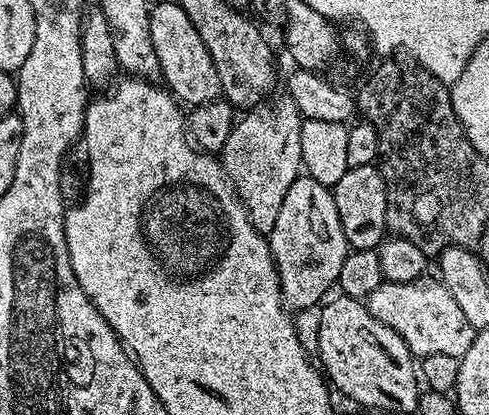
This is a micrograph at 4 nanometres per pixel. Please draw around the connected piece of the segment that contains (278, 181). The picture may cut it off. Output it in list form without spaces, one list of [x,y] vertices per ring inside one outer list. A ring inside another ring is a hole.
[[[286,94],[276,95],[274,100],[275,109],[272,112],[244,111],[231,127],[221,153],[223,170],[244,203],[251,225],[264,234],[271,232],[285,195],[301,174],[303,166],[301,126],[304,119]]]

